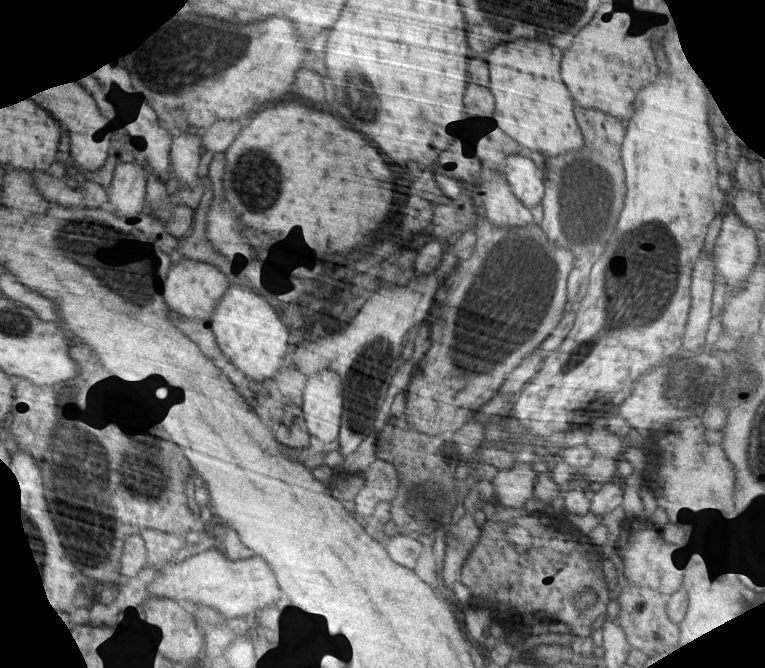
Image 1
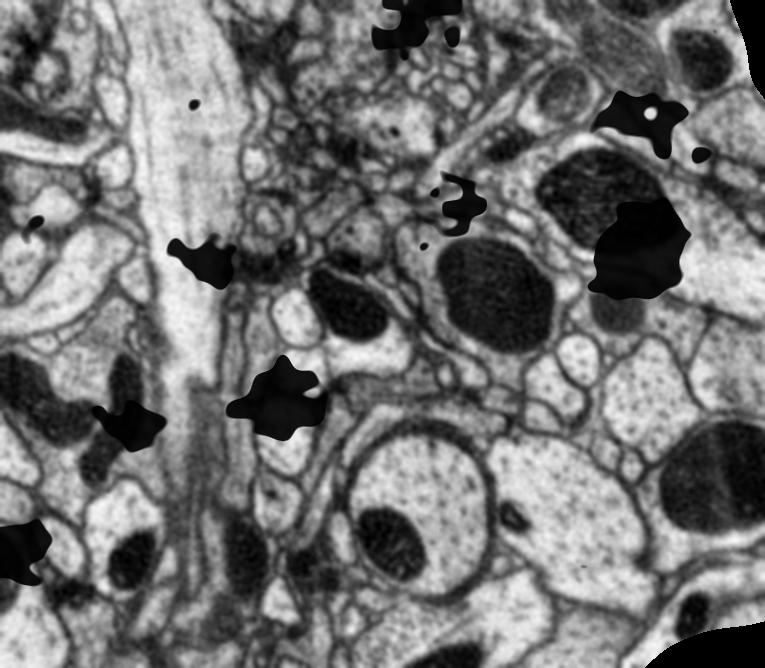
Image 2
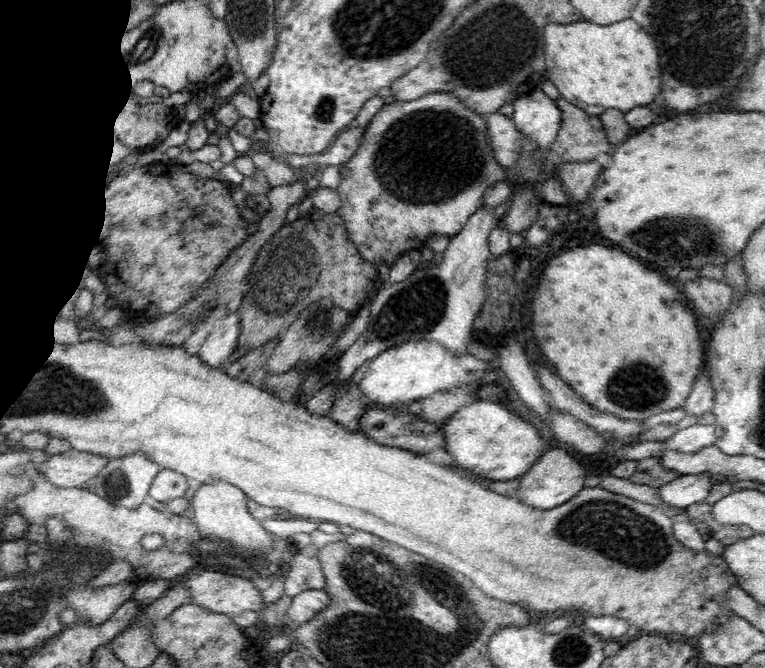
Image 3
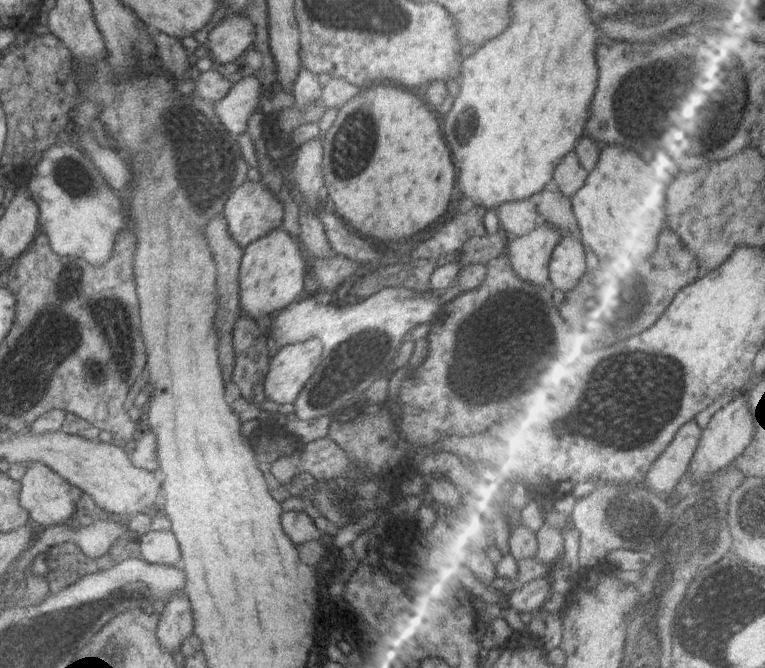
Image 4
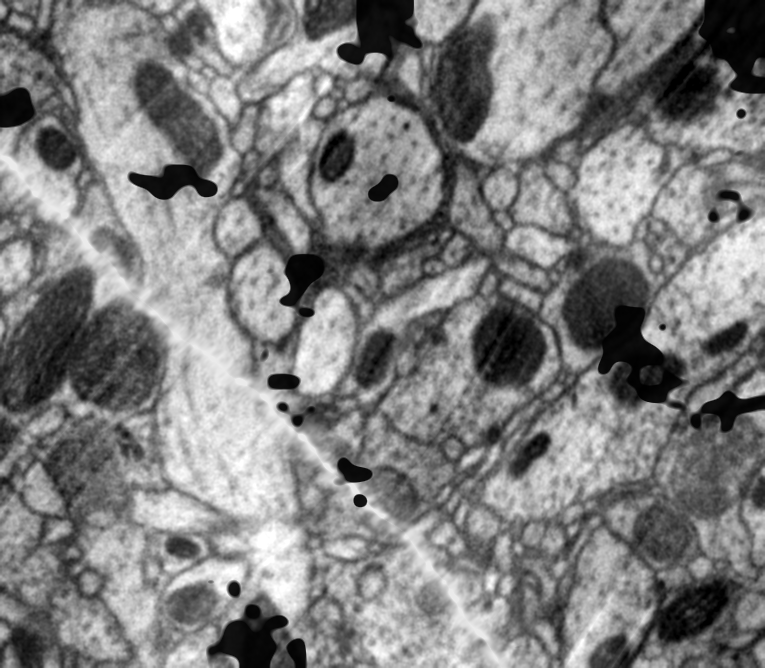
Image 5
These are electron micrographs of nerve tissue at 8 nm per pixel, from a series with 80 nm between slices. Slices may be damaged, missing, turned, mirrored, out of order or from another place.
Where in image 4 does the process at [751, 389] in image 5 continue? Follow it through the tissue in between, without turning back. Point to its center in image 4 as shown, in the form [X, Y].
[731, 429]

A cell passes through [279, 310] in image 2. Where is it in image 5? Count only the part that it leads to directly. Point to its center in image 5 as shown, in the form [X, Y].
[325, 344]

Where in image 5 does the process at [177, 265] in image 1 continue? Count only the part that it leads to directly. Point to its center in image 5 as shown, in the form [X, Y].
[239, 226]

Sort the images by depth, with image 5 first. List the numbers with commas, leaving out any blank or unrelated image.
5, 3, 1, 4, 2

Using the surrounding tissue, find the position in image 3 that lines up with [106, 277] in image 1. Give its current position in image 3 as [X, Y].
[593, 544]

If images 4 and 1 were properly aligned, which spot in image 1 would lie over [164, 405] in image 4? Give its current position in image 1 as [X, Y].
[227, 486]

